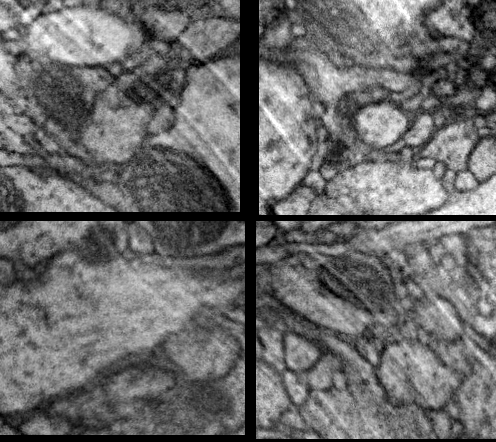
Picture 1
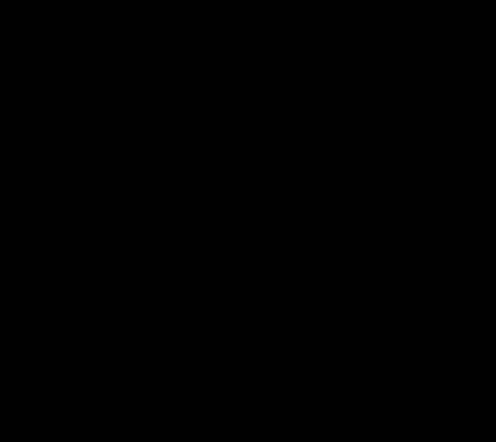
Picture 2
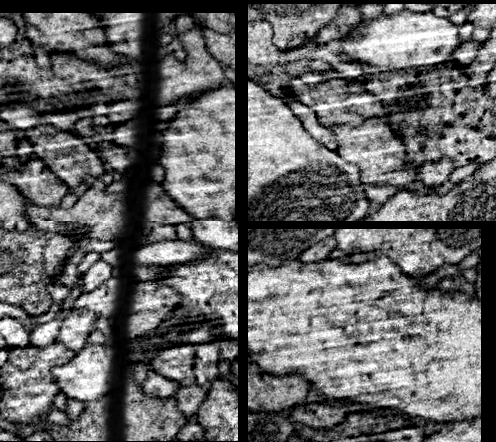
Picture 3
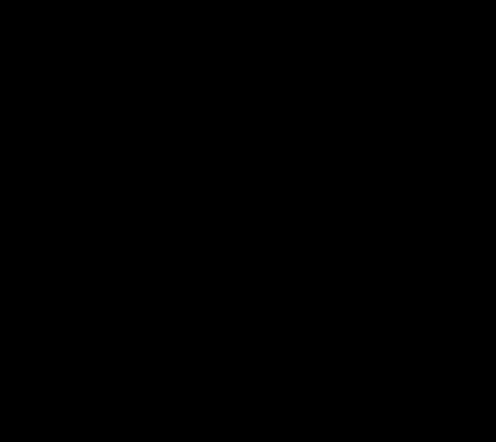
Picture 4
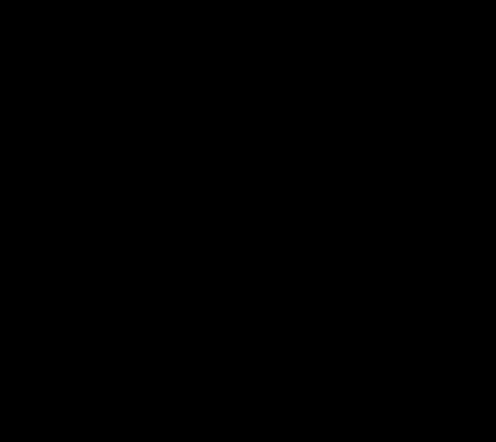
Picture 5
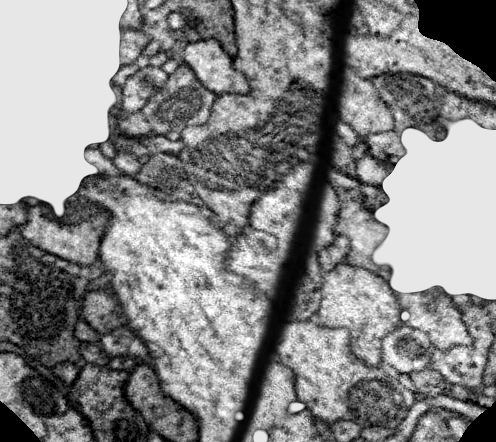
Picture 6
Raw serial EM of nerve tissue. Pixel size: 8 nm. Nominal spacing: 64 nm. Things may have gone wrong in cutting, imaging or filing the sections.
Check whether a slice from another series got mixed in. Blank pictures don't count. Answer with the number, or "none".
none

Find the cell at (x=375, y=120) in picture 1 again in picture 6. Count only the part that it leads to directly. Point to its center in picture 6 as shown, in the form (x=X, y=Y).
(x=212, y=68)

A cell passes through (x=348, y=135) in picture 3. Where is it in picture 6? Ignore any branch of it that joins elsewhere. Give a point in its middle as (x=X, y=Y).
(x=359, y=304)

